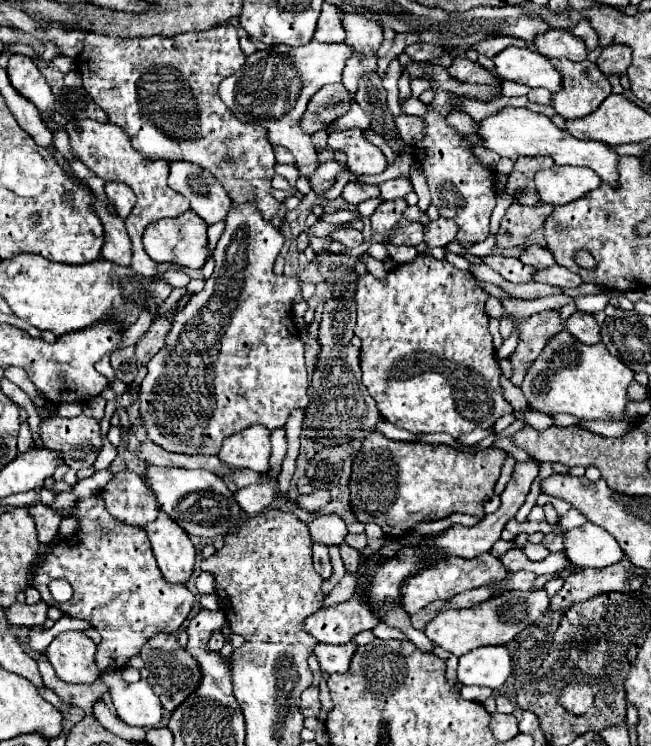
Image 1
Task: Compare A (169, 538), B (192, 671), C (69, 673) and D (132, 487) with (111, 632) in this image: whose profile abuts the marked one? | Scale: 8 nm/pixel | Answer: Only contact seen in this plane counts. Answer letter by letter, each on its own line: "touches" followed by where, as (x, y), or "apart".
A: touches (157, 562)
B: touches (154, 635)
C: touches (94, 658)
D: touches (112, 515)

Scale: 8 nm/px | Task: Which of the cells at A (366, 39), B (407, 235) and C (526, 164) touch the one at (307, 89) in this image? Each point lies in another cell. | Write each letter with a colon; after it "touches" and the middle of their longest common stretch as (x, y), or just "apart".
A: touches (349, 58)
B: apart
C: apart

